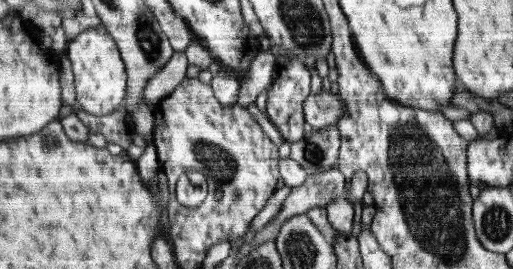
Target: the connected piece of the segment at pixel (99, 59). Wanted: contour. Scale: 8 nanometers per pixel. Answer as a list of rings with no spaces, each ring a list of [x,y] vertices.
[[[102,25],[86,29],[67,42],[65,55],[71,62],[78,106],[87,113],[104,116],[121,107],[129,78],[115,38],[98,31],[98,28]]]

